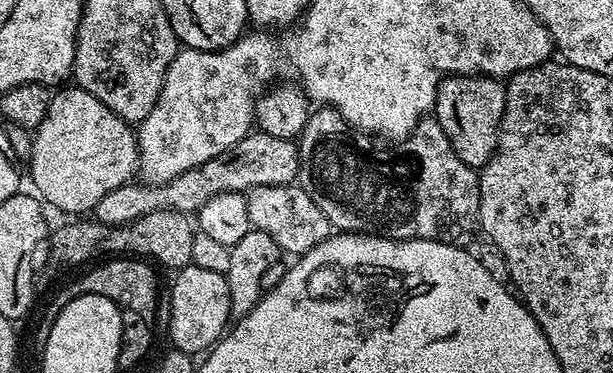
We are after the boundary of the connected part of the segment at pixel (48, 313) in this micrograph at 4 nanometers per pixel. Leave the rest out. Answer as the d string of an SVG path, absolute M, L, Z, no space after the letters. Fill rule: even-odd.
M136 256L117 257L114 261L105 261L102 265L94 267L90 273L82 275L78 281L73 281L70 285L65 285L62 289L57 289L49 297L49 302L41 309L40 321L42 326L48 327L53 324L53 320L75 299L84 293L91 295L103 295L117 304L118 309L135 311L135 315L143 315L143 319L150 323L156 322L157 317L157 277L153 274L154 266L148 260L138 259Z

